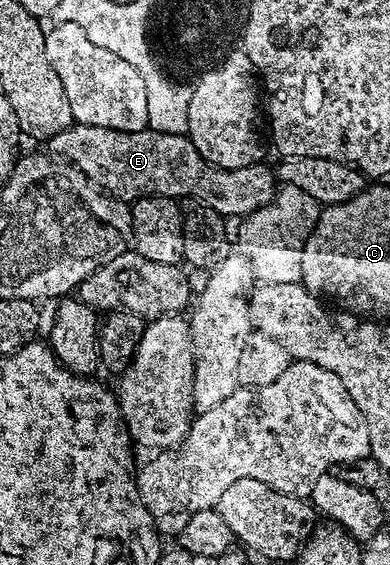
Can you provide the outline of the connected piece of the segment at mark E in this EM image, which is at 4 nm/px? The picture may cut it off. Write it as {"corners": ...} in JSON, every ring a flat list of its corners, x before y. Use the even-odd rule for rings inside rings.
{"corners":[[74,123,66,131,58,131,46,142,47,148,55,156,72,162,83,171,89,182,95,183,103,192,117,199,135,199,145,195,171,197,173,199,195,199,214,207,225,219,244,219,256,209,273,204,278,192,275,172,267,169,264,163,237,169,220,169,211,165,194,147,194,143,185,134,170,135,159,133,150,128,127,133,126,131,107,130,106,127,84,126]]}

